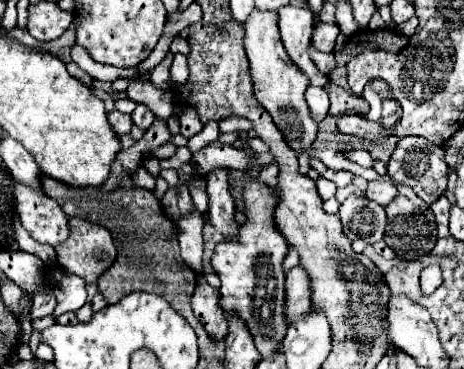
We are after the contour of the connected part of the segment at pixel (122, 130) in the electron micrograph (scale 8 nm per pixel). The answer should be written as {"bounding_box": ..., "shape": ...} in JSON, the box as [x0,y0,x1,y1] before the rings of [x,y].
{"bounding_box":[108,110,132,134],"shape":[[[118,110],[110,112],[108,114],[108,120],[110,120],[110,126],[114,128],[116,134],[128,134],[130,128],[132,128],[132,118],[128,114],[122,114]]]}

